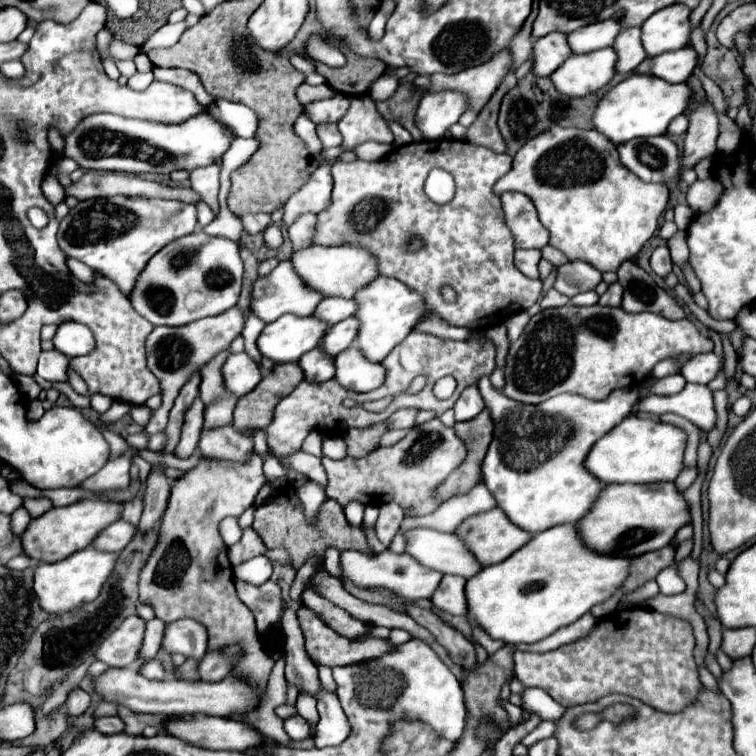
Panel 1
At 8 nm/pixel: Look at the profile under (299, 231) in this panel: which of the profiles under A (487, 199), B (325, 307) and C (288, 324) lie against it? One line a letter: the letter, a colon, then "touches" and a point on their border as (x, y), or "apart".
A: touches (314, 229)
B: apart
C: apart

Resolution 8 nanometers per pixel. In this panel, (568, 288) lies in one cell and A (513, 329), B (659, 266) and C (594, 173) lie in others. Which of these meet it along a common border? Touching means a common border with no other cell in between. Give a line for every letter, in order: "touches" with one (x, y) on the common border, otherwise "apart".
A: apart
B: apart
C: touches (588, 263)

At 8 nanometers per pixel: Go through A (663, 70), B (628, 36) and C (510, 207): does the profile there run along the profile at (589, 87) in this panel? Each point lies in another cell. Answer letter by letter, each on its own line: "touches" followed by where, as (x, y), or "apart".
A: apart
B: touches (616, 59)
C: apart

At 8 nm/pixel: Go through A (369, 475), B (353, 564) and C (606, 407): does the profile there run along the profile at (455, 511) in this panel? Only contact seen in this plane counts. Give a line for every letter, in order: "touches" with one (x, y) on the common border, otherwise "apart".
A: touches (424, 515)
B: touches (395, 551)
C: touches (490, 492)

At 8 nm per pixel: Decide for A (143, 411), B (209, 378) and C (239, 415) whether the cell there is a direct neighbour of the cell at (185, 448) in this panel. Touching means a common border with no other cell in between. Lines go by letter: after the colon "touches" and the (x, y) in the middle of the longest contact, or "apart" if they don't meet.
A: apart
B: touches (203, 411)
C: apart

